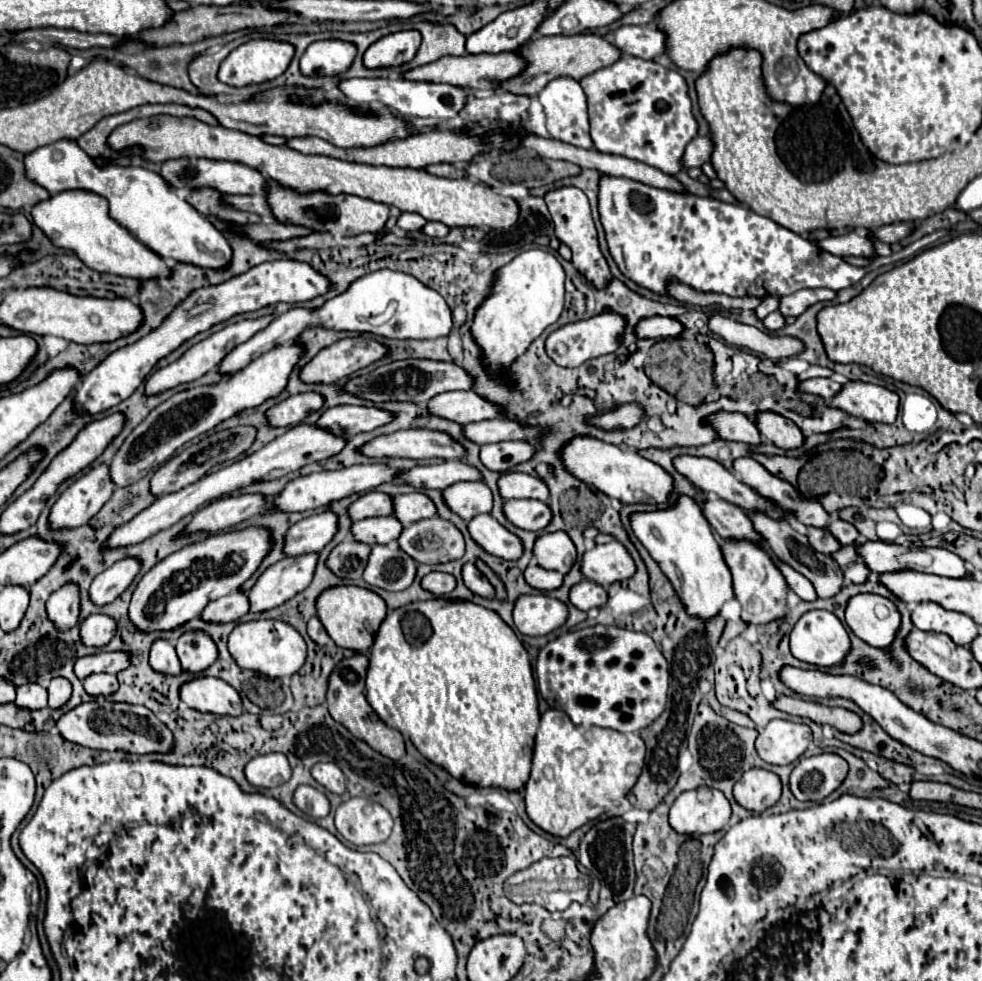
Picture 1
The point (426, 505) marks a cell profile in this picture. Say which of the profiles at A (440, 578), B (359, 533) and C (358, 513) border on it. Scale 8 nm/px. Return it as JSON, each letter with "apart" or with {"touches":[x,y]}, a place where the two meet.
{"A":"apart","B":{"touches":[398,520]},"C":{"touches":[393,505]}}

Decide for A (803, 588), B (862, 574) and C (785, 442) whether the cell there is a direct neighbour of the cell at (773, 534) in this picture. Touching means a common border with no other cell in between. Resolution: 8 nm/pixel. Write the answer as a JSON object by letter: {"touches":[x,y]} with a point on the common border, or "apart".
{"A":{"touches":[797,572]},"B":{"touches":[843,575]},"C":"apart"}

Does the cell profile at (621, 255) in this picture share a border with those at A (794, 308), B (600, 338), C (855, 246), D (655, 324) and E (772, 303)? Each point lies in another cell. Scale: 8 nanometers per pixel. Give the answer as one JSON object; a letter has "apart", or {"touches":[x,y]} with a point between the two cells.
{"A":{"touches":[809,288]},"B":"apart","C":{"touches":[826,251]},"D":"apart","E":{"touches":[772,295]}}

